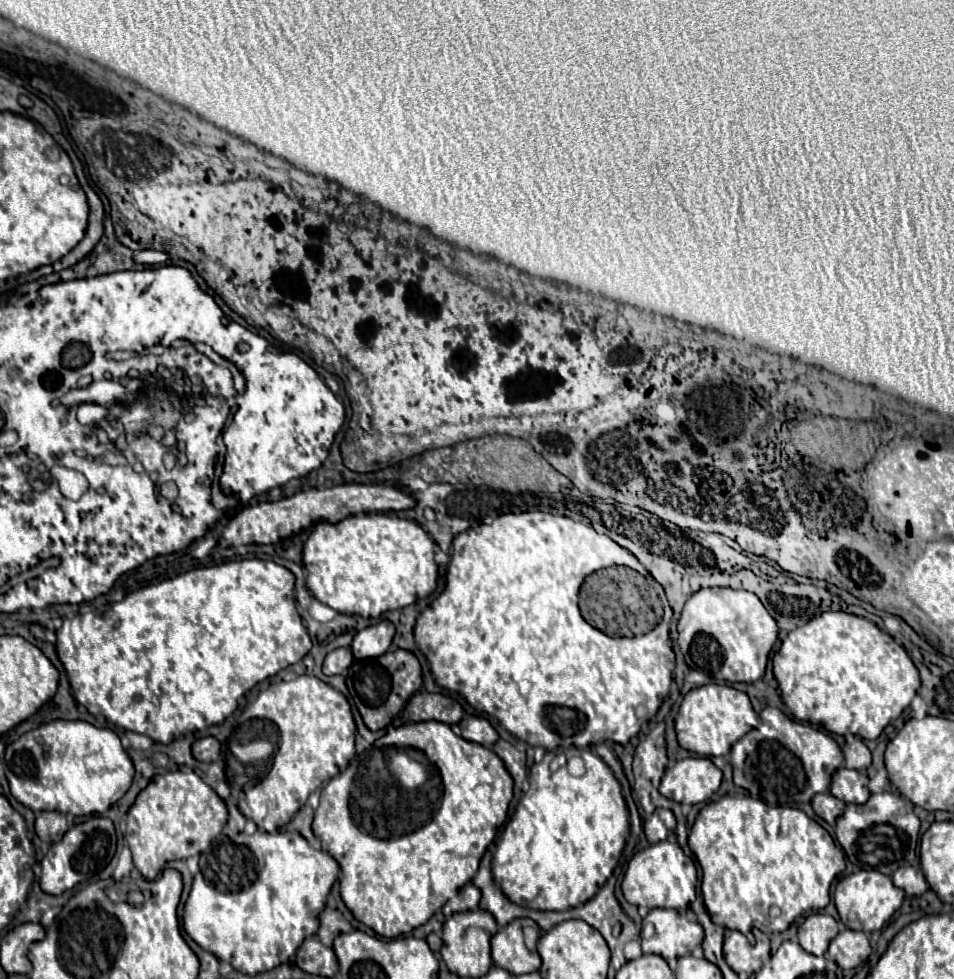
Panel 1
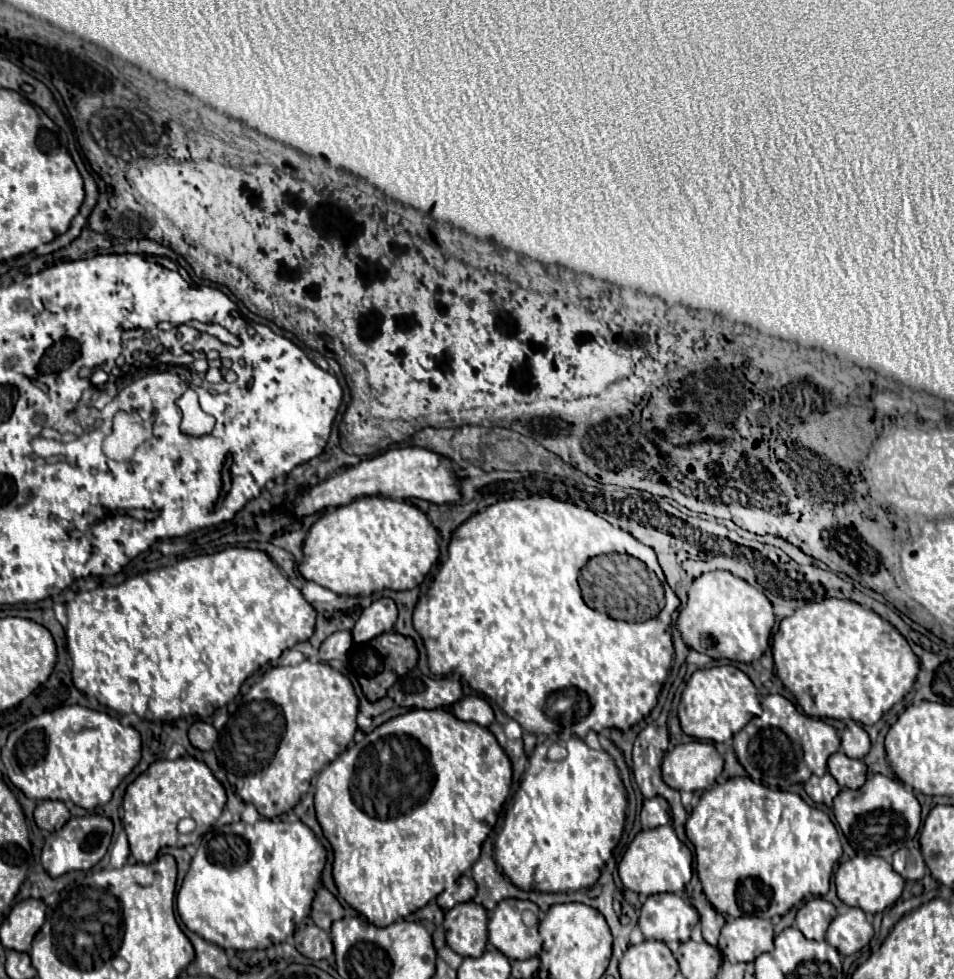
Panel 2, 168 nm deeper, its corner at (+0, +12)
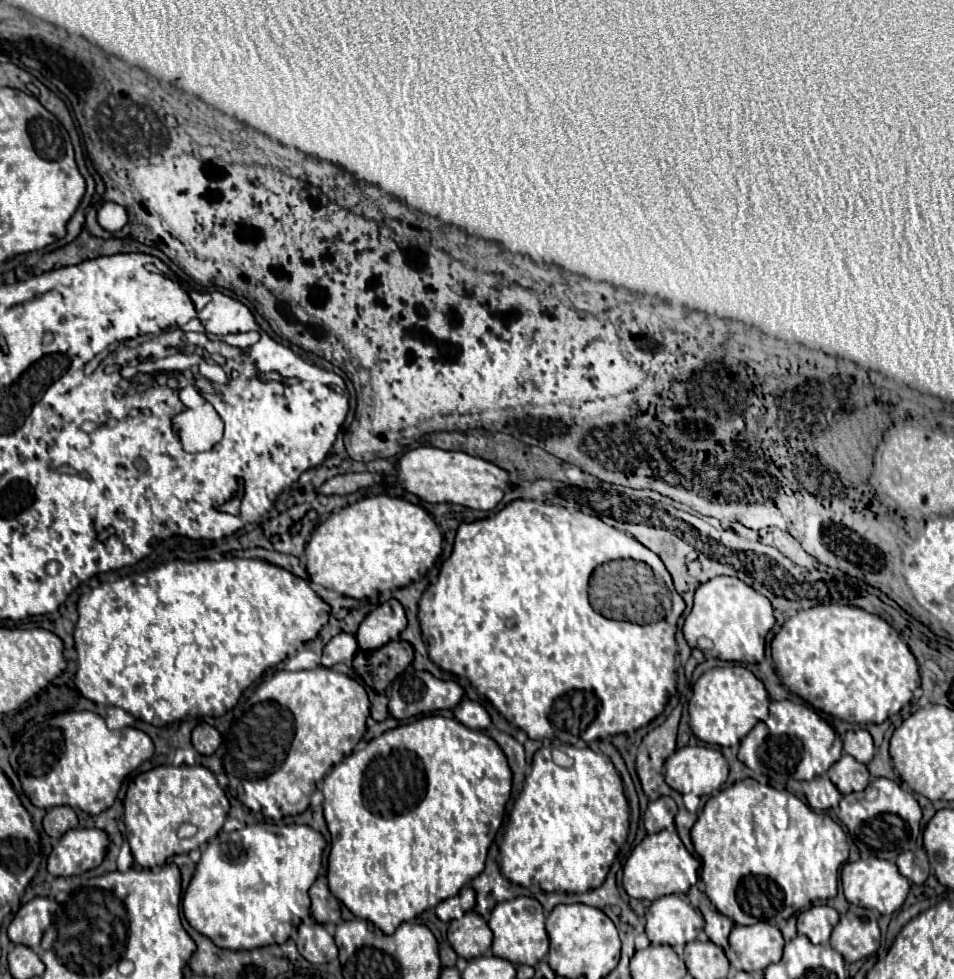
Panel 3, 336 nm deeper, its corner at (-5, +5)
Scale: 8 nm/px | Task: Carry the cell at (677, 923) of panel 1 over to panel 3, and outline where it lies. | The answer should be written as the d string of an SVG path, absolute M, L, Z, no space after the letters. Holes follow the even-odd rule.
M677 895L659 897L645 914L645 931L655 945L685 945L703 929L703 915Z

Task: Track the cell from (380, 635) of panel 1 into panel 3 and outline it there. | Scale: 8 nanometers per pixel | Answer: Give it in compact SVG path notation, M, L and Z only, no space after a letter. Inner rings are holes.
M389 599L371 611L357 631L357 643L363 651L379 649L387 641L399 639L401 631L407 627L405 611L397 599Z

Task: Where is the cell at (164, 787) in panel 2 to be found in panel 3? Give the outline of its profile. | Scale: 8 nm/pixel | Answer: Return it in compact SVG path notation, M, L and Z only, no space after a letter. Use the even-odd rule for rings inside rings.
M161 765L147 773L139 773L125 795L125 837L131 845L135 861L143 869L161 867L169 857L183 853L181 839L177 839L177 827L181 823L193 823L199 827L195 841L203 843L215 837L229 813L229 801L225 791L219 787L215 775L201 765L175 767Z

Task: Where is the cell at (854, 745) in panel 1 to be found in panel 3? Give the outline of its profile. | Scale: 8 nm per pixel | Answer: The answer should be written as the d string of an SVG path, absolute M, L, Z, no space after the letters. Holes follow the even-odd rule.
M853 729L845 733L843 739L843 751L851 757L855 757L855 761L867 765L873 759L875 747L873 747L873 739L865 729Z

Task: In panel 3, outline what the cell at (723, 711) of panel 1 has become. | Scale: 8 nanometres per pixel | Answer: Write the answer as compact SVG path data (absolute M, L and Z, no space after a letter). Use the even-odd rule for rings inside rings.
M713 667L699 677L689 701L689 727L697 739L709 745L731 747L759 723L767 721L769 695L763 683L745 667Z

